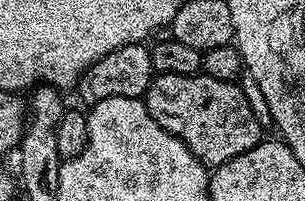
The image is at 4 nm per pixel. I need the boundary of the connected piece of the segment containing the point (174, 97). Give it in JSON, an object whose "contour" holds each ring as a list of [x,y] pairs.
{"contour":[[[158,74],[148,86],[144,97],[148,114],[192,150],[196,159],[207,166],[217,166],[252,150],[263,139],[264,127],[252,114],[239,85],[220,82],[205,74],[181,76]]]}

